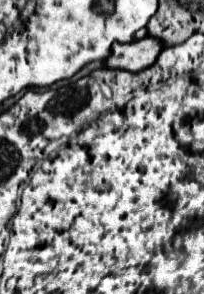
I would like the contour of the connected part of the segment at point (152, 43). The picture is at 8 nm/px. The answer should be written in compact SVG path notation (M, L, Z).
M144 36L142 40L128 42L128 44L114 44L112 56L106 60L106 66L140 72L156 62L162 48L164 48L162 40L152 36Z

